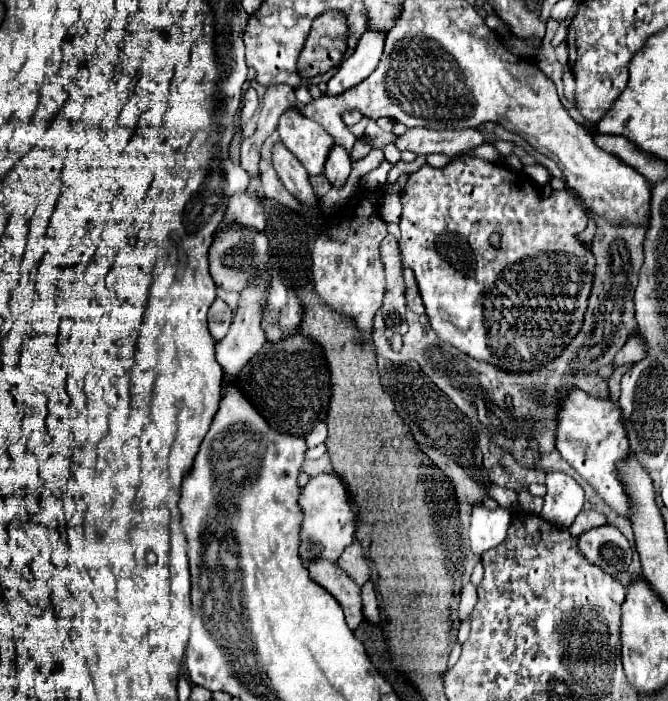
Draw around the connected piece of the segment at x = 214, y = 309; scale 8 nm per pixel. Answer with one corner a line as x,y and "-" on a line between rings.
217,298
209,308
209,332
211,332
211,336
215,340
221,340
229,332
231,320
233,320
233,310
221,298

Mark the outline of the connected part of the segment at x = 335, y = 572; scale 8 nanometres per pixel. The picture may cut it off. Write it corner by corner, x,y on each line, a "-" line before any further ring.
319,560
309,564
309,576
313,582
317,582
321,588
325,588
343,608
347,626
355,630
363,622
361,612
361,590
357,584
333,562

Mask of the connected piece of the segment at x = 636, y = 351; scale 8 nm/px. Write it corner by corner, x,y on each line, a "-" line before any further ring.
631,338
631,340
623,346
623,350
613,358
613,366
615,366
615,368
617,368
617,366
623,366
623,364
627,364
627,362
633,362
633,358
643,358
643,346
639,344
637,338

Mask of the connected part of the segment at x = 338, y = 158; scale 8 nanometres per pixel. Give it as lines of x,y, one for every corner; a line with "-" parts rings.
333,146
331,154
327,158
323,174
327,176
327,180
331,182
331,186
341,188
347,182
349,172
351,172
351,160
349,160
347,152
343,152
341,146

